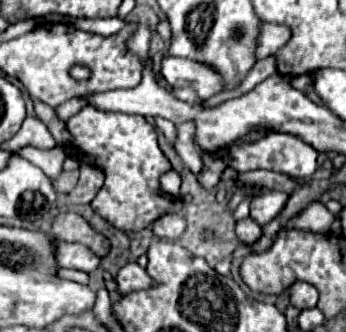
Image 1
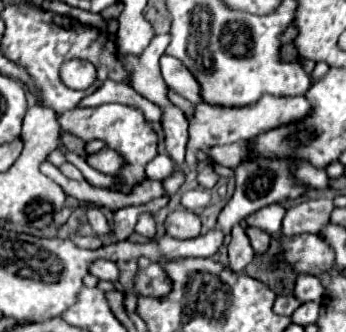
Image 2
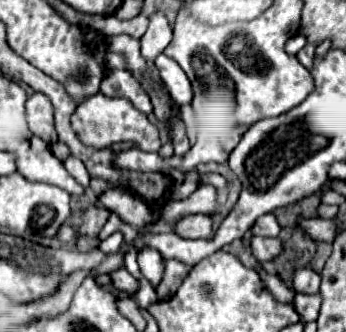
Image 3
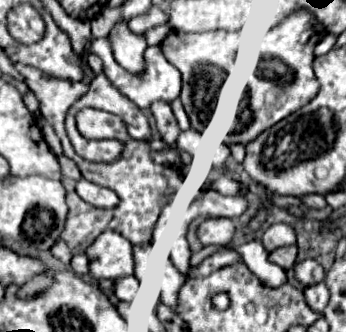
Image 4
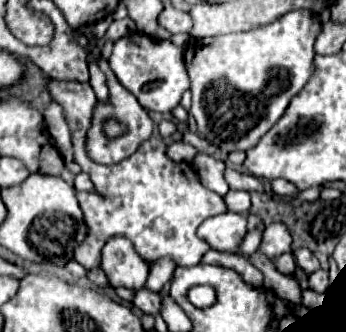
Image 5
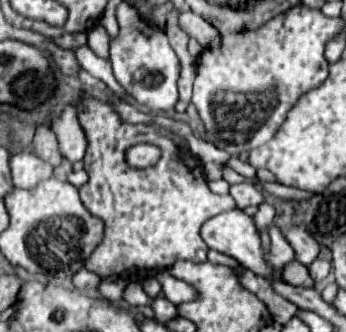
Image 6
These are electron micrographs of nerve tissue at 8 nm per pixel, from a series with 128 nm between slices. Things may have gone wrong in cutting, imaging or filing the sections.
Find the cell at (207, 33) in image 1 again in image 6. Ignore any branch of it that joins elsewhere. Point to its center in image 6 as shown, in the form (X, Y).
(243, 93)

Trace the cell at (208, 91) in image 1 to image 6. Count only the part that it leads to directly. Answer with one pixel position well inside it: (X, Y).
(142, 61)

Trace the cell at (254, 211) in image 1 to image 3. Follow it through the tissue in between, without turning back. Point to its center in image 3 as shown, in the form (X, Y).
(265, 227)

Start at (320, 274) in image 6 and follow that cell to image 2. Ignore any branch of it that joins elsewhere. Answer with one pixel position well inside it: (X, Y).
(308, 313)

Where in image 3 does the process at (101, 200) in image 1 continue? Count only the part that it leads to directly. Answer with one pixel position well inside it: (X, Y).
(101, 120)

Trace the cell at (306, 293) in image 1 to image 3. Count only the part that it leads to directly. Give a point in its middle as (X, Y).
(306, 280)

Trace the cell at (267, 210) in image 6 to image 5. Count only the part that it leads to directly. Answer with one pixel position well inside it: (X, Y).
(251, 243)

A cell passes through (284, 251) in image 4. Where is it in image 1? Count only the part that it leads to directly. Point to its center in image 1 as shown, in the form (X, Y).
(248, 231)

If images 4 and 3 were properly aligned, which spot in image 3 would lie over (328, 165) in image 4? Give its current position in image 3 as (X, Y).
(324, 164)

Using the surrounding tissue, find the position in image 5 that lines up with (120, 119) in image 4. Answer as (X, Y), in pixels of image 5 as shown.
(128, 121)

